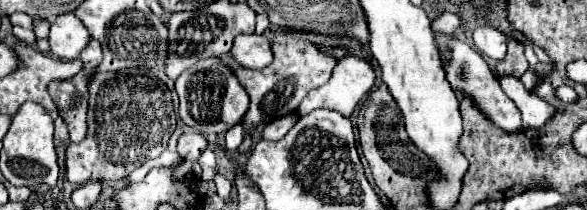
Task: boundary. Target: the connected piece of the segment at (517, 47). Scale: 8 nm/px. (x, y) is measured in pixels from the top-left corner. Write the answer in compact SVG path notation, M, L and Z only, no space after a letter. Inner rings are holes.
M514 37L508 39L508 55L504 57L504 61L500 61L500 65L496 65L498 75L510 75L520 79L526 71L528 71L528 61L524 57L524 45L520 41L516 41Z

